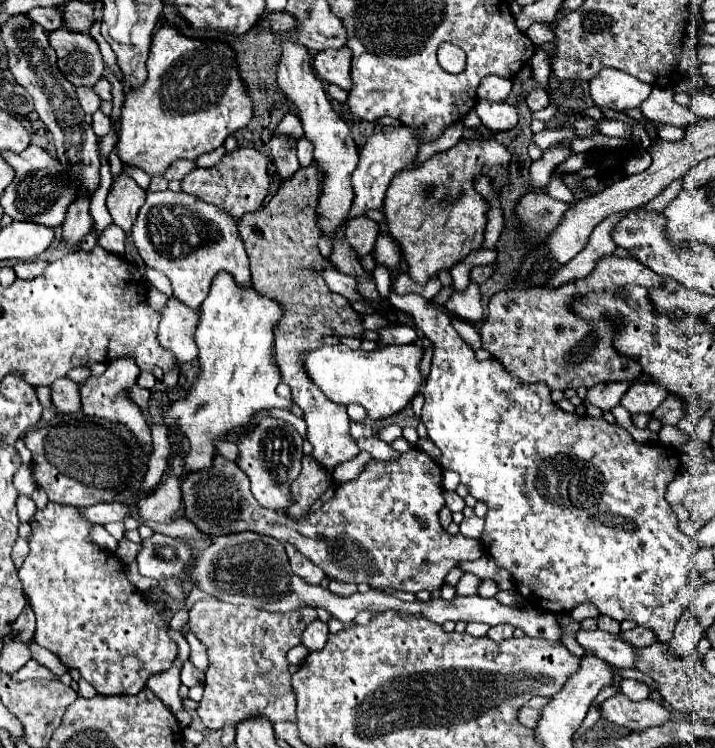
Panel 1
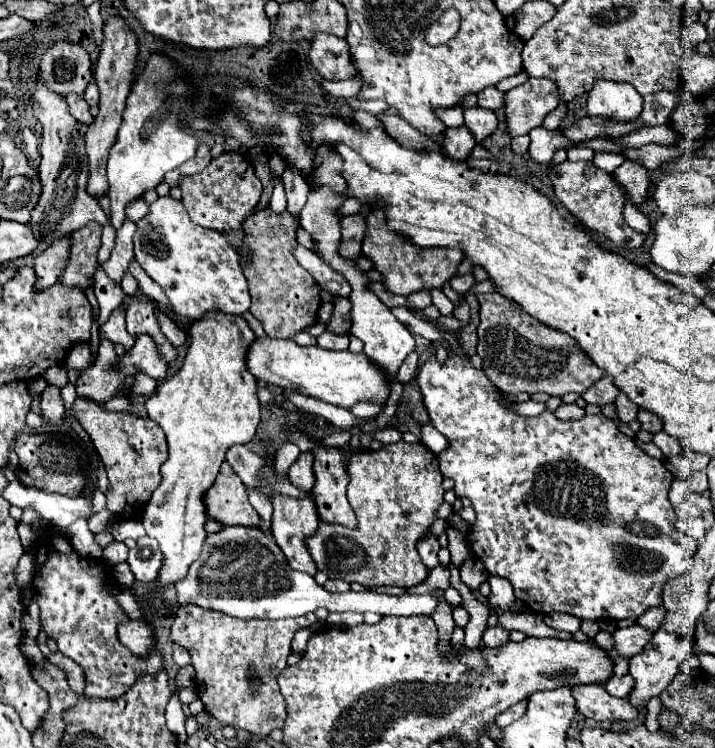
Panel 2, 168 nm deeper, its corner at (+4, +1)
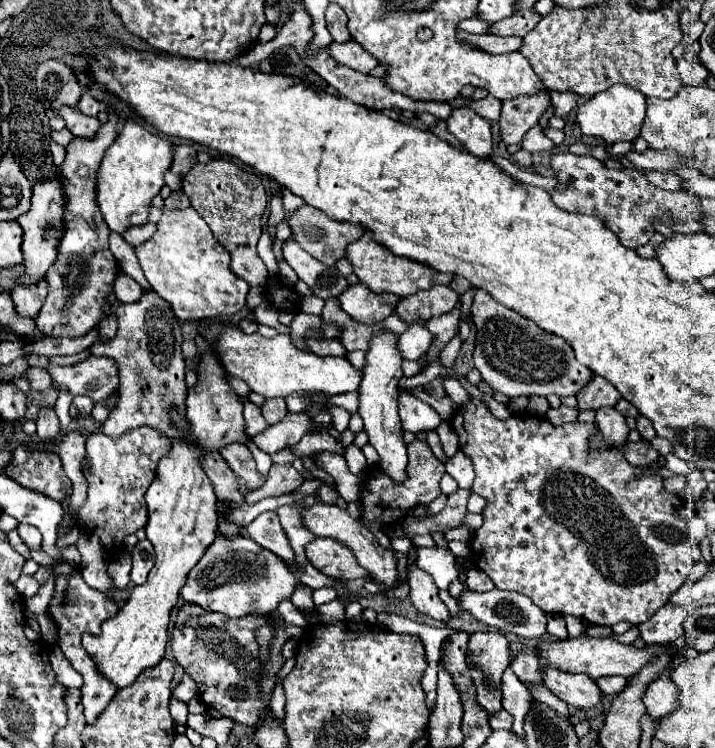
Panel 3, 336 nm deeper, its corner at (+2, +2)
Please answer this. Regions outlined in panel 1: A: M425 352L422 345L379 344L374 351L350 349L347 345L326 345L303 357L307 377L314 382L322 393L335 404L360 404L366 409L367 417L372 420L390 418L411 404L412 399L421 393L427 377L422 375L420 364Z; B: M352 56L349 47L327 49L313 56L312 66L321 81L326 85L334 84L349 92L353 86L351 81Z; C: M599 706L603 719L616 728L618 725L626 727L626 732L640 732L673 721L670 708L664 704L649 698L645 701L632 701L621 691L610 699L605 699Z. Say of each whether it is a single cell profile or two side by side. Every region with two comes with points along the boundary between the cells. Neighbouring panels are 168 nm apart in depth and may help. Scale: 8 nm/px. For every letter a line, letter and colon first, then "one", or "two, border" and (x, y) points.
A: one
B: one
C: one

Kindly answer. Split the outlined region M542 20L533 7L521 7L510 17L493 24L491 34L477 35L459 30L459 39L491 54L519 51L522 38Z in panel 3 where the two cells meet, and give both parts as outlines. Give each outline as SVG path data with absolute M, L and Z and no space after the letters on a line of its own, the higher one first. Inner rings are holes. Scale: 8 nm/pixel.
M521 7L510 17L494 23L491 27L491 34L503 36L516 35L524 38L541 20L542 16L533 7Z
M459 30L458 36L459 39L464 40L465 43L469 43L491 54L504 54L511 51L519 51L522 44L522 38L516 35L471 35L468 32L466 33L466 31Z

